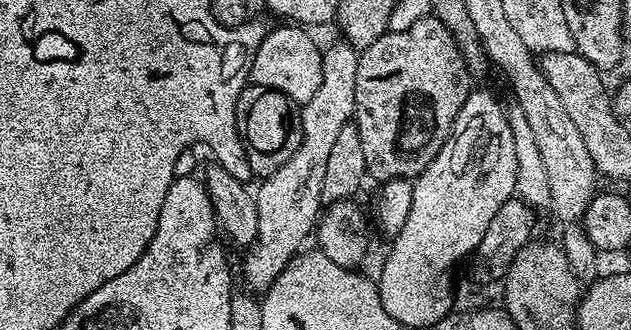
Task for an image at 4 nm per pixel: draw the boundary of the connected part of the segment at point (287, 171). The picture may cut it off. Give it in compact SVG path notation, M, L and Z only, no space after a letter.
M337 39L337 42L328 50L322 52L322 79L318 91L310 101L302 104L301 111L301 137L297 141L297 149L287 160L280 165L270 177L260 182L261 186L255 189L257 202L257 240L244 250L245 253L245 281L253 289L266 291L273 285L273 280L287 267L294 254L302 252L305 240L310 240L315 229L315 222L323 209L321 192L323 191L323 175L327 171L327 158L331 146L339 131L350 124L355 117L355 71L357 70L358 50L354 49L348 41Z

